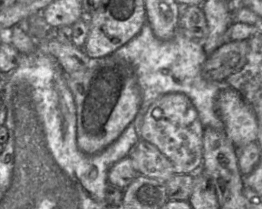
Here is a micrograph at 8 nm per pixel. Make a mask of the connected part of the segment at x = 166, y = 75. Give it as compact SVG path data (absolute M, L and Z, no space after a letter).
M145 22L134 38L114 51L110 56L131 68L140 89L141 104L131 123L135 128L137 141L141 138L141 124L147 109L160 96L167 93L185 94L197 110L198 117L204 128L210 127L218 131L224 131L224 124L215 108L222 83L206 80L203 77L202 66L207 55L199 40L189 38L178 27L170 40L160 40L154 35L150 25Z

